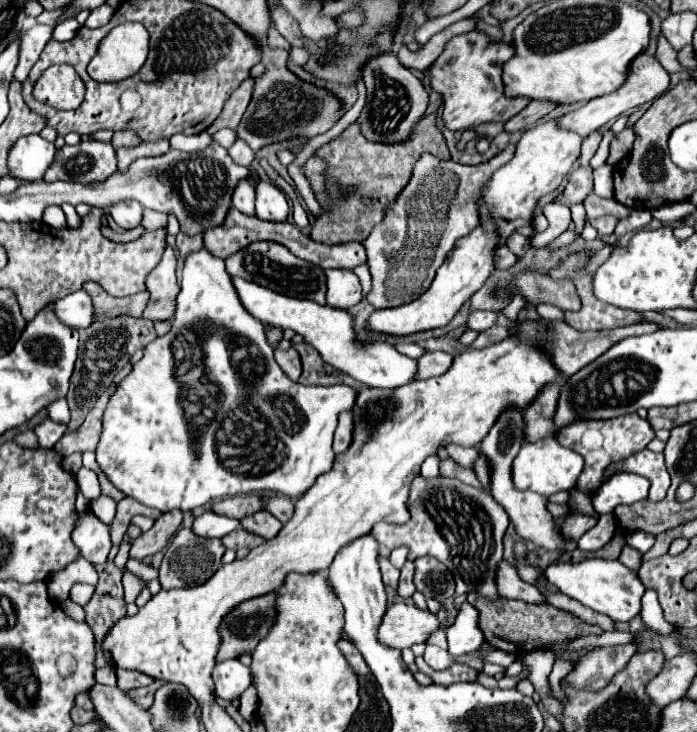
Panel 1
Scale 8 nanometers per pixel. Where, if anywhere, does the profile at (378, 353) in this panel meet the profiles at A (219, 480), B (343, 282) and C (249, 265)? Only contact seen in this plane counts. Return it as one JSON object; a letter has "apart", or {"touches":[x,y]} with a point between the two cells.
{"A":{"touches":[241,304]},"B":{"touches":[337,307]},"C":{"touches":[278,291]}}

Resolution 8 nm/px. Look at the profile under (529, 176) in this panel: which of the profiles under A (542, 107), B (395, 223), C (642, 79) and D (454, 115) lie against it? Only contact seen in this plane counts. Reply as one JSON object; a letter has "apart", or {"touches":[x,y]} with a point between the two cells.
{"A":{"touches":[530,127]},"B":{"touches":[491,178]},"C":{"touches":[569,129]},"D":"apart"}

